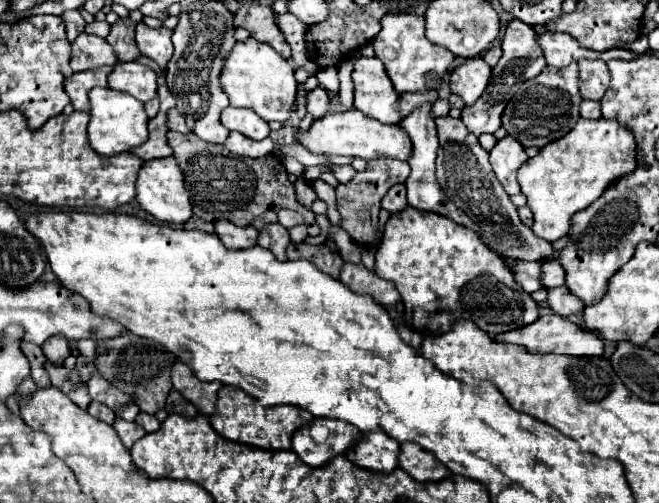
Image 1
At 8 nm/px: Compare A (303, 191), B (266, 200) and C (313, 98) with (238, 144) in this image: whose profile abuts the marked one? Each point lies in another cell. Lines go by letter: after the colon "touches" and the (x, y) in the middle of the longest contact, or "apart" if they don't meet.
A: apart
B: touches (244, 156)
C: apart

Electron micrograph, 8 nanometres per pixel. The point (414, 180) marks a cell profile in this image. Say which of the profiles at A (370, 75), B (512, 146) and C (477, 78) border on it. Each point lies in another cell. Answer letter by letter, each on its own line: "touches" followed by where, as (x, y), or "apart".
A: touches (414, 109)
B: apart
C: apart

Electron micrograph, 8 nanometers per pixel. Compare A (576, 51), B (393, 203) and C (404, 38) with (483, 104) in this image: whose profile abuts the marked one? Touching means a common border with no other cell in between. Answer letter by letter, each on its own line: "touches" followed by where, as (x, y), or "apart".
A: touches (541, 51)
B: apart
C: apart

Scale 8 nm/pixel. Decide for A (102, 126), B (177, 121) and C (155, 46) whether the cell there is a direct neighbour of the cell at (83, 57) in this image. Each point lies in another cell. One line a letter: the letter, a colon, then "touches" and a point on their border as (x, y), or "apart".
A: apart
B: apart
C: apart

